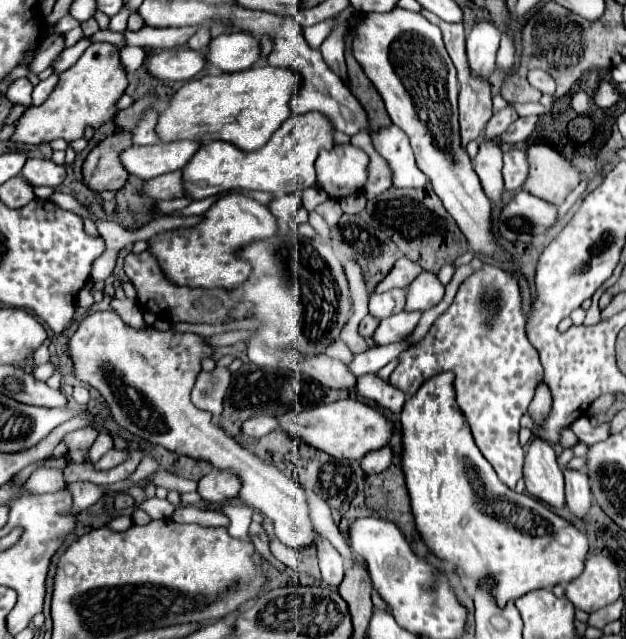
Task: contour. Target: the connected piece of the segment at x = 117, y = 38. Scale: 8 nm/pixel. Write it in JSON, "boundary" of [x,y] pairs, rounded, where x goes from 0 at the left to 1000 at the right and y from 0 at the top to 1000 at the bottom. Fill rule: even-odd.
{"boundary":[[[160,47],[157,53],[150,53],[147,59],[144,59],[147,66],[176,66],[176,69],[185,69],[188,72],[188,78],[195,78],[195,75],[201,75],[204,69],[201,69],[201,59],[198,59],[198,50],[166,50],[166,47]]]}

